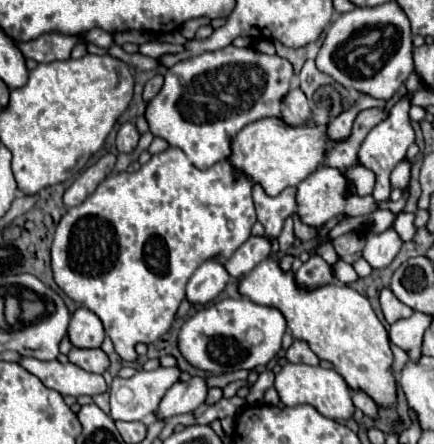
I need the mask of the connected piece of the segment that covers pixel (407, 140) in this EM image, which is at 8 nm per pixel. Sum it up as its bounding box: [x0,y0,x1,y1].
[358,95,414,203]

